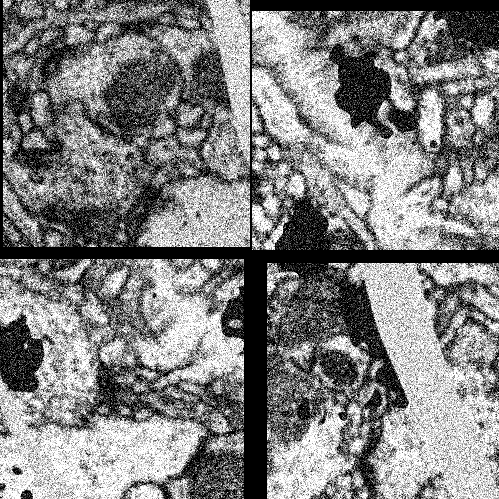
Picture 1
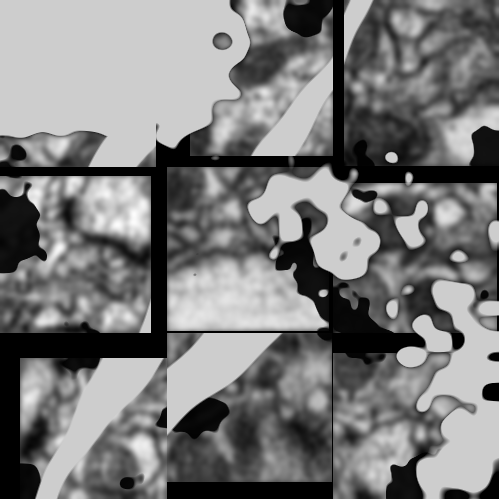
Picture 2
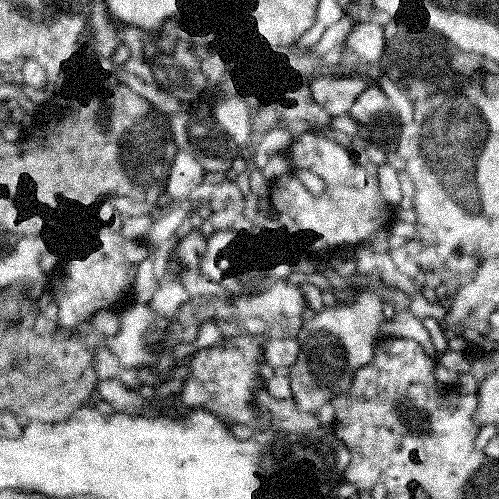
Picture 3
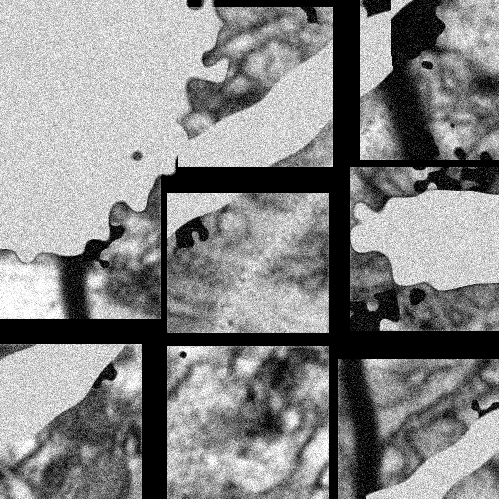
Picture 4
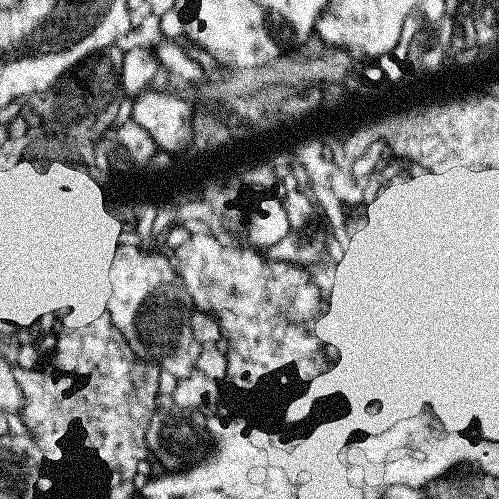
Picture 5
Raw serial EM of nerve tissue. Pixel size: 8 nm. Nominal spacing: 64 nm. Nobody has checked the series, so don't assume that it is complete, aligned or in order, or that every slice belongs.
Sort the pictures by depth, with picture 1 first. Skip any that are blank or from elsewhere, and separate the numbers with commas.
1, 4, 5, 3, 2

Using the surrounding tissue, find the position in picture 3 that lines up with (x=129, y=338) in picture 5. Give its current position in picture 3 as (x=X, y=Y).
(x=360, y=371)

